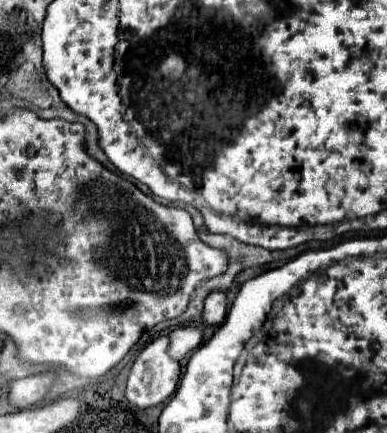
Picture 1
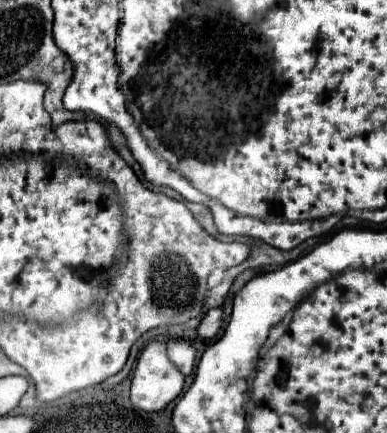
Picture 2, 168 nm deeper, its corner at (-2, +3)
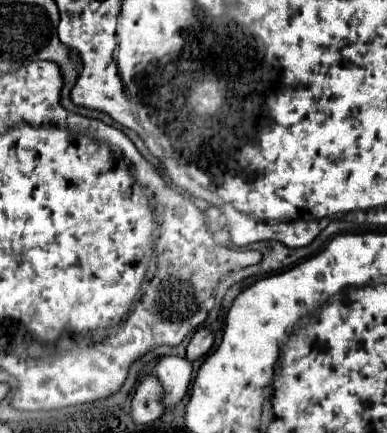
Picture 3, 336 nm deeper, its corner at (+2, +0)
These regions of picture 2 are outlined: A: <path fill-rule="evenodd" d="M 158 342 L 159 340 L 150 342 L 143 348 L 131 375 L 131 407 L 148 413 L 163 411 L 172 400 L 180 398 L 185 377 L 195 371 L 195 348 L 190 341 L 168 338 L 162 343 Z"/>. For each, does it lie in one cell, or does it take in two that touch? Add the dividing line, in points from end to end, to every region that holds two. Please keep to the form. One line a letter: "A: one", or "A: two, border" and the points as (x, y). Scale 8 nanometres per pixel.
A: two, border (166, 341), (167, 357), (184, 377)

